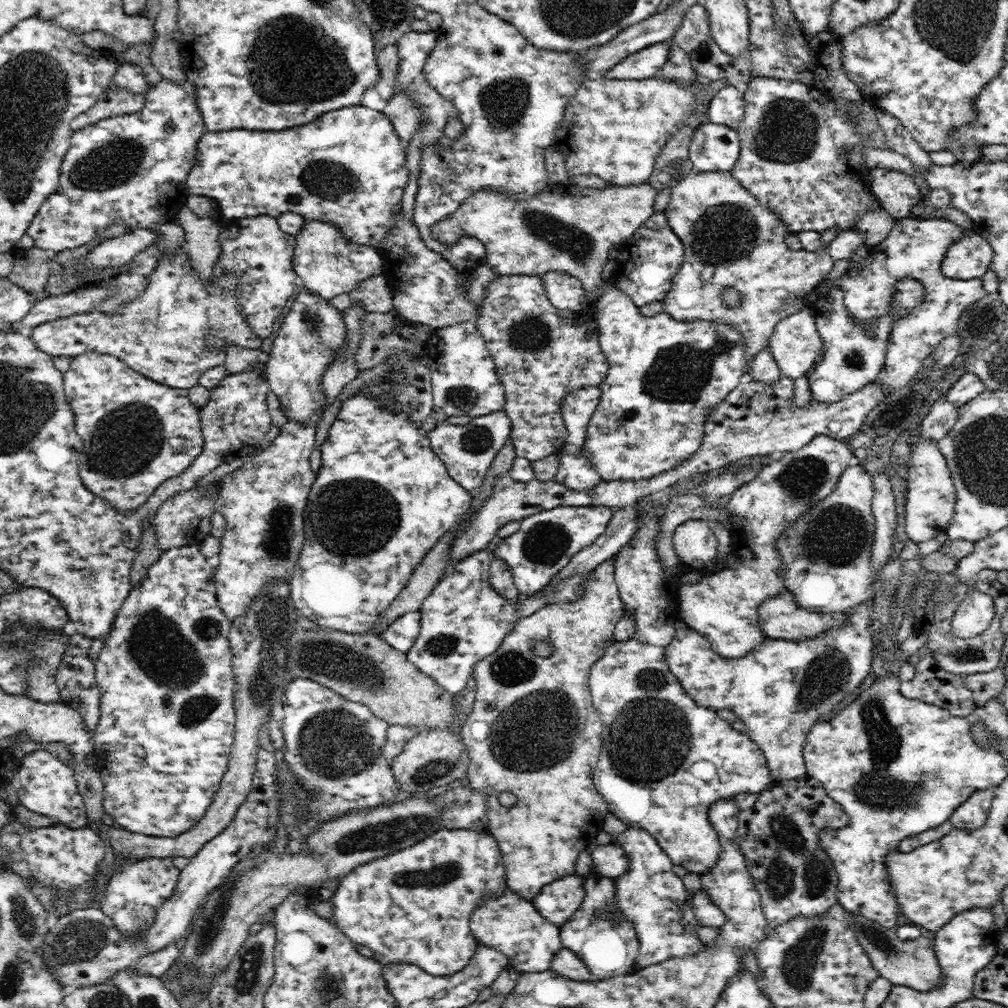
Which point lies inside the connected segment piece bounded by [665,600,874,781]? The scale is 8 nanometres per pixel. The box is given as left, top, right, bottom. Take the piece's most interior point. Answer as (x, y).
(779, 690)

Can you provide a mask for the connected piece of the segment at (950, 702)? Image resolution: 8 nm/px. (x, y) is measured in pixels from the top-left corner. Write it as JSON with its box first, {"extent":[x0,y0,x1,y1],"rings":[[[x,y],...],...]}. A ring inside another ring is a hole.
{"extent":[901,651,976,717],"rings":[[[929,651],[922,652],[914,677],[901,682],[901,693],[908,698],[948,709],[957,717],[965,717],[976,709],[965,679],[944,676],[941,666]]]}

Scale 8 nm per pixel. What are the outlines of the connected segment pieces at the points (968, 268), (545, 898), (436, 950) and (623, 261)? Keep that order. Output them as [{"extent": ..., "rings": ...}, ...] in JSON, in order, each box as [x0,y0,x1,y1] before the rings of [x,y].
[{"extent":[941,229,994,279],"rings":[[[965,229],[941,262],[942,275],[950,279],[981,279],[992,264],[994,250],[978,232]]]},{"extent":[532,876,585,927],"rings":[[[564,876],[546,884],[532,900],[542,917],[561,927],[580,908],[585,896],[585,877]]]},{"extent":[331,829,507,976],"rings":[[[442,829],[432,834],[432,836],[426,837],[422,842],[417,842],[414,846],[401,849],[400,851],[396,851],[379,859],[371,860],[366,864],[361,864],[352,872],[342,876],[340,878],[339,887],[331,897],[332,913],[334,913],[333,924],[336,924],[336,927],[340,927],[340,931],[342,931],[348,939],[352,940],[354,944],[368,946],[373,952],[373,958],[383,965],[386,963],[406,962],[418,965],[423,974],[434,976],[453,975],[455,972],[461,971],[477,953],[479,942],[471,933],[471,928],[469,927],[470,915],[473,914],[473,910],[479,904],[482,904],[482,900],[486,900],[486,898],[504,896],[504,890],[506,890],[507,887],[507,876],[503,859],[501,858],[499,844],[497,840],[492,837],[492,834],[480,834],[468,829]]]},{"extent":[610,211,683,308],"rings":[[[664,211],[654,212],[630,238],[620,244],[619,256],[610,280],[621,292],[630,296],[638,308],[644,308],[646,304],[654,302],[663,302],[672,288],[683,256],[683,242],[670,228]]]}]

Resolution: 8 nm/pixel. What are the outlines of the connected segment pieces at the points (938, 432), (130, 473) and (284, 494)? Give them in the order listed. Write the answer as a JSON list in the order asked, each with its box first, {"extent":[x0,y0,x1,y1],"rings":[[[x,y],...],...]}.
[{"extent":[921,396,958,441],"rings":[[[941,396],[931,406],[930,412],[922,422],[921,436],[932,441],[940,440],[950,432],[958,421],[958,407],[945,396]]]},{"extent":[63,351,204,512],"rings":[[[92,351],[84,352],[84,354],[73,358],[72,362],[70,362],[70,367],[63,373],[63,389],[66,400],[74,412],[76,432],[84,443],[84,448],[79,458],[80,478],[90,492],[107,500],[114,508],[117,508],[118,512],[134,512],[136,508],[140,508],[163,482],[186,471],[186,468],[192,464],[196,456],[202,452],[204,437],[201,429],[200,408],[189,399],[189,389],[177,389],[166,384],[154,382],[154,380],[146,378],[133,368],[130,368],[126,362],[121,361],[116,356],[108,356]]]},{"extent":[215,420,316,621],"rings":[[[289,420],[277,430],[277,437],[250,462],[223,476],[219,484],[219,504],[226,521],[226,532],[221,538],[219,565],[215,569],[217,599],[222,612],[232,621],[244,616],[252,600],[272,580],[289,581],[304,549],[304,511],[316,473],[310,467],[310,454],[315,449],[316,425],[302,425]]]}]

